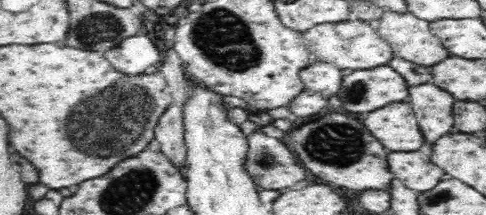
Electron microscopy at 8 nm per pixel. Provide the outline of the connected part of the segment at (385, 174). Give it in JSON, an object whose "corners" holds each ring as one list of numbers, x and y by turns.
{"corners":[[328,113,317,121,291,130,286,144,296,152,305,170,324,180,326,185,350,188,356,194,368,190,390,191,395,178,388,166,389,150,372,136,372,132,368,132,358,118]]}

